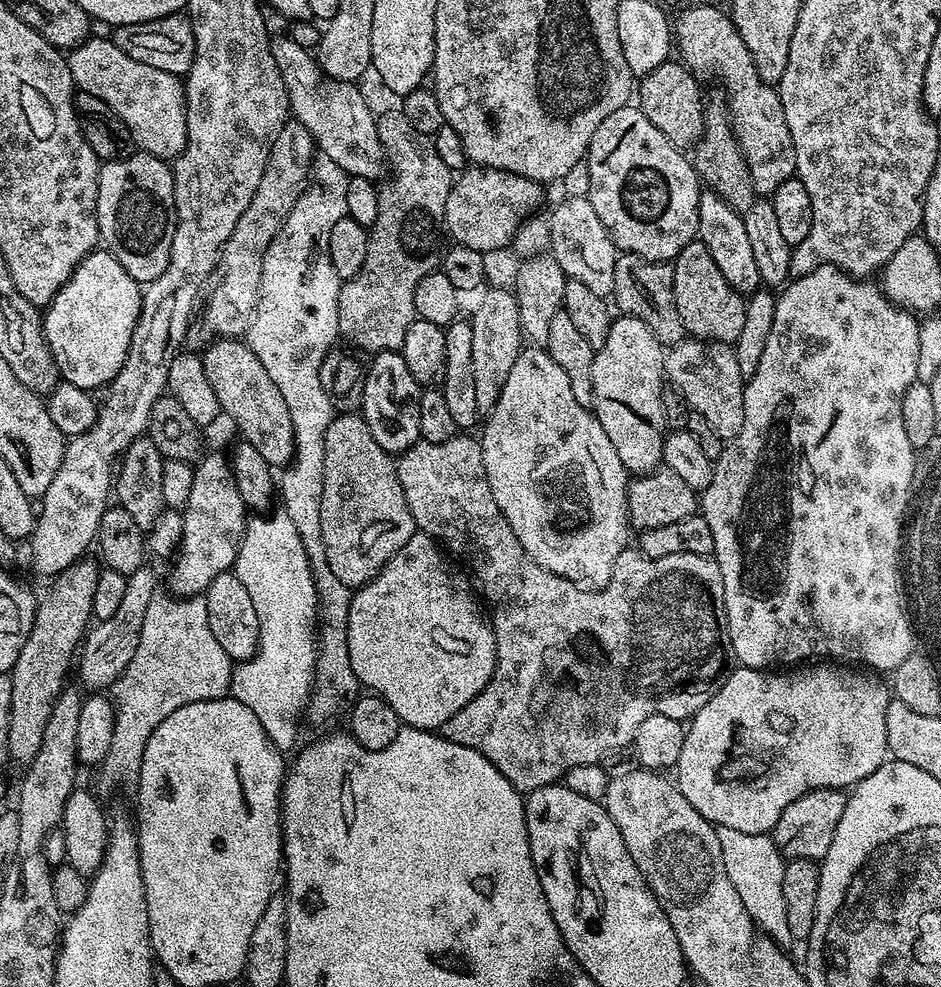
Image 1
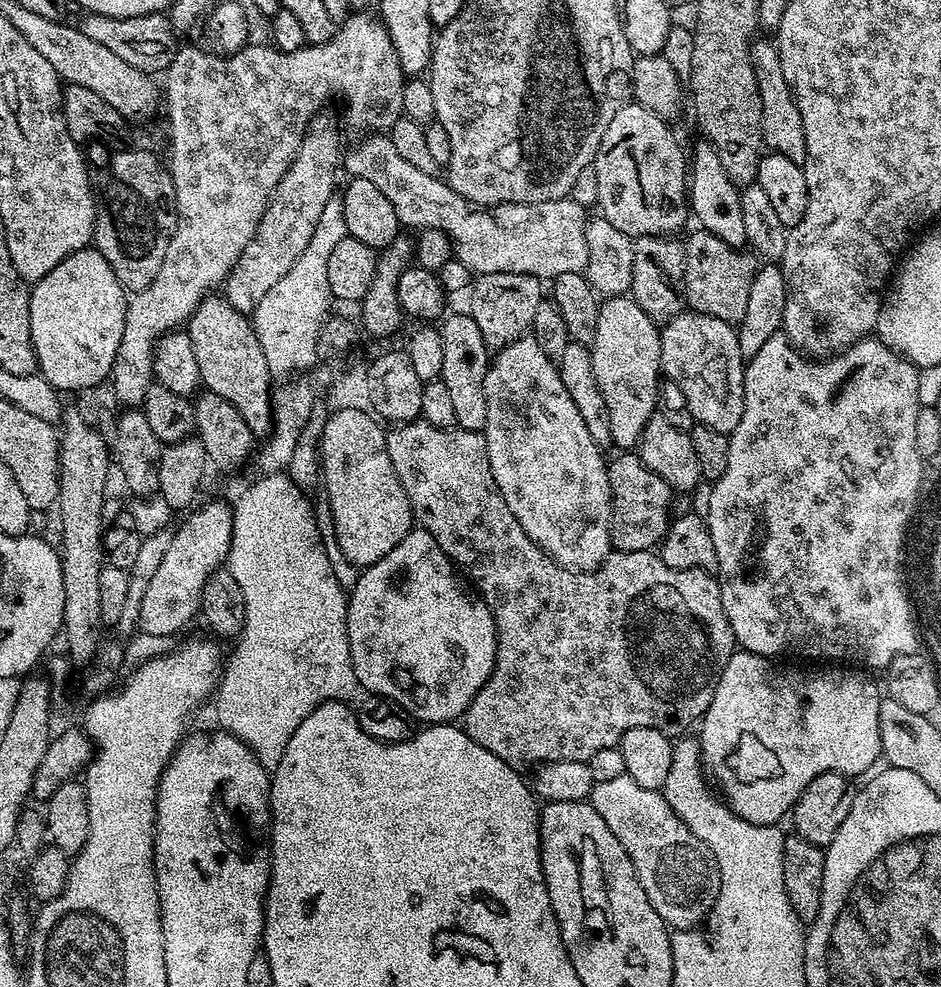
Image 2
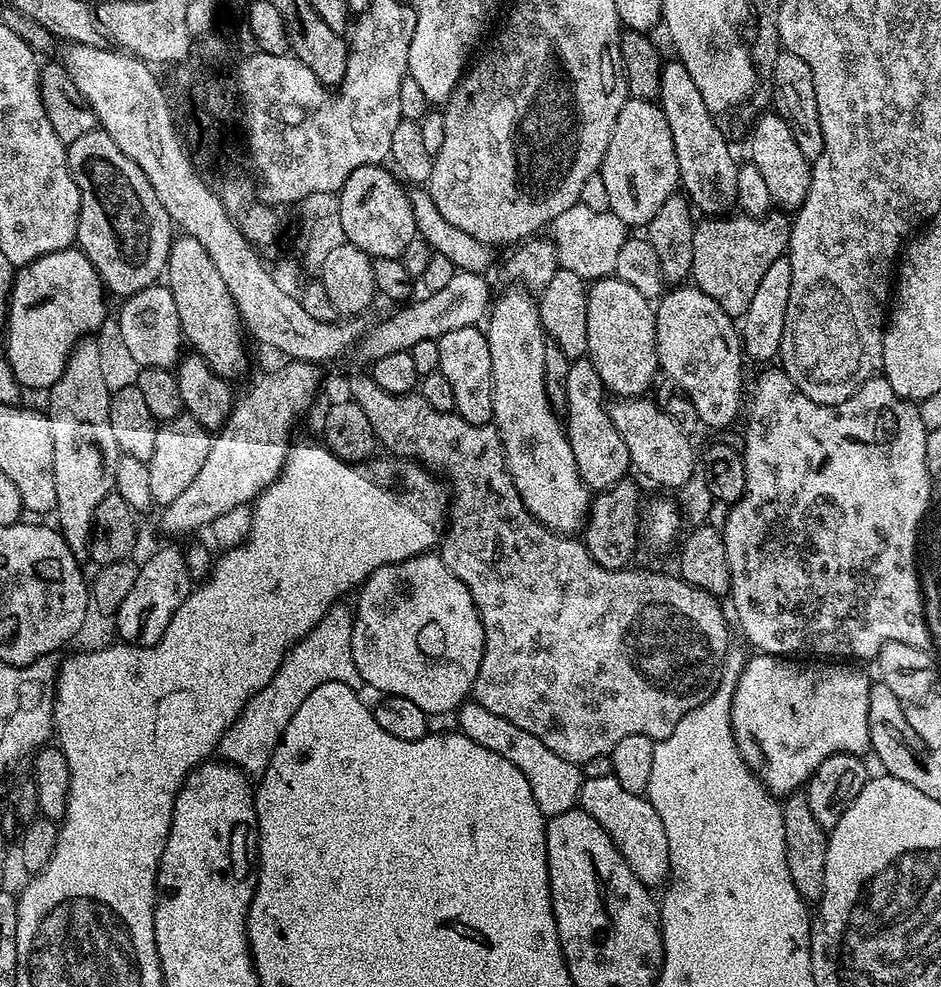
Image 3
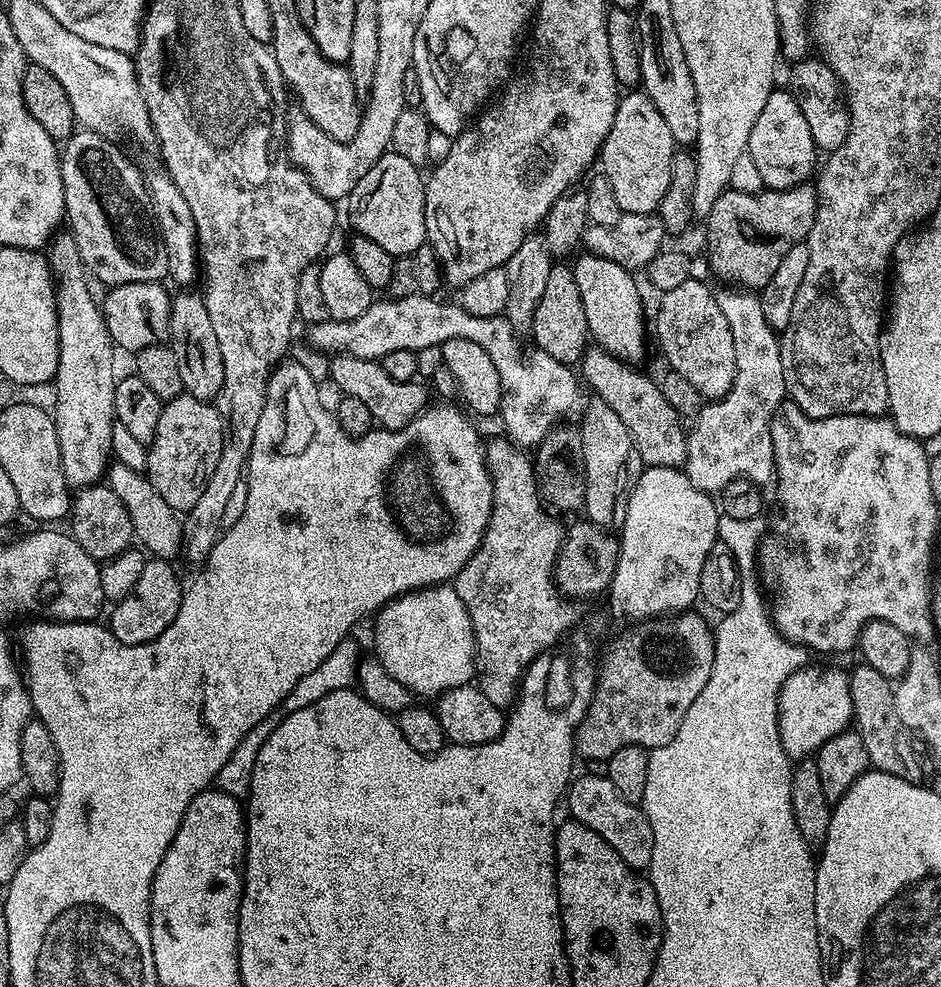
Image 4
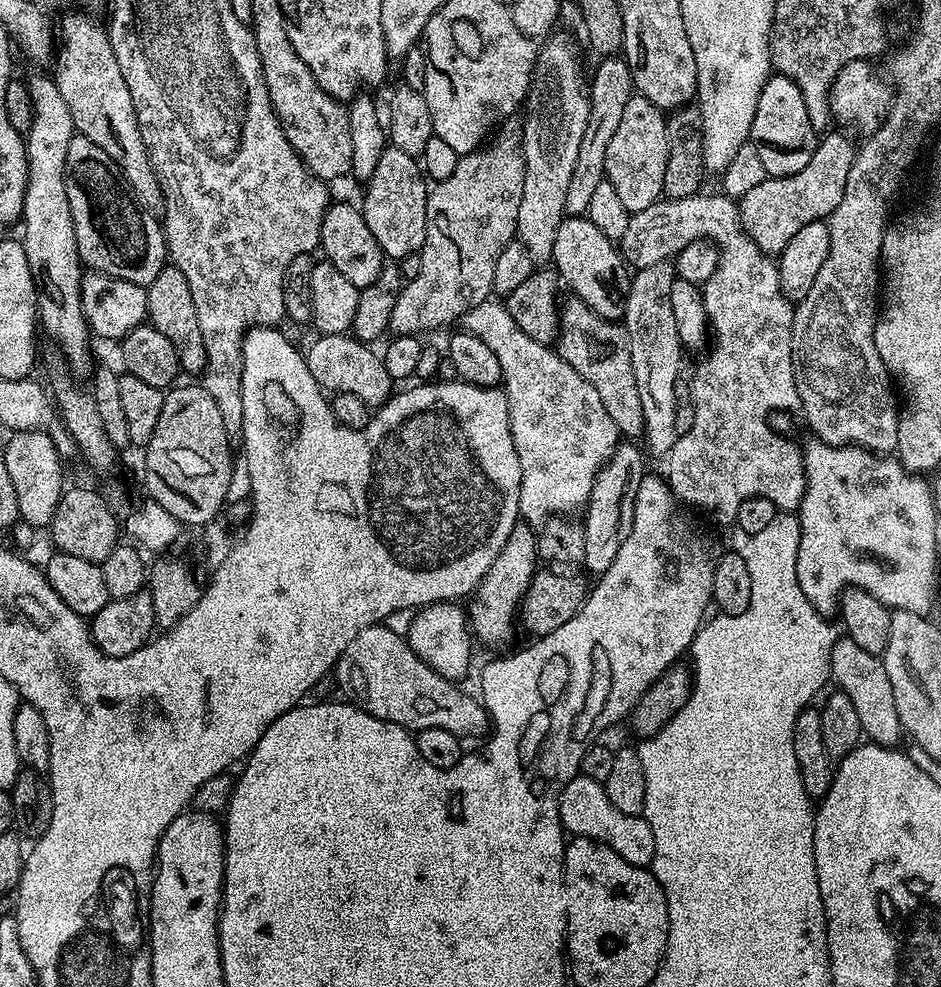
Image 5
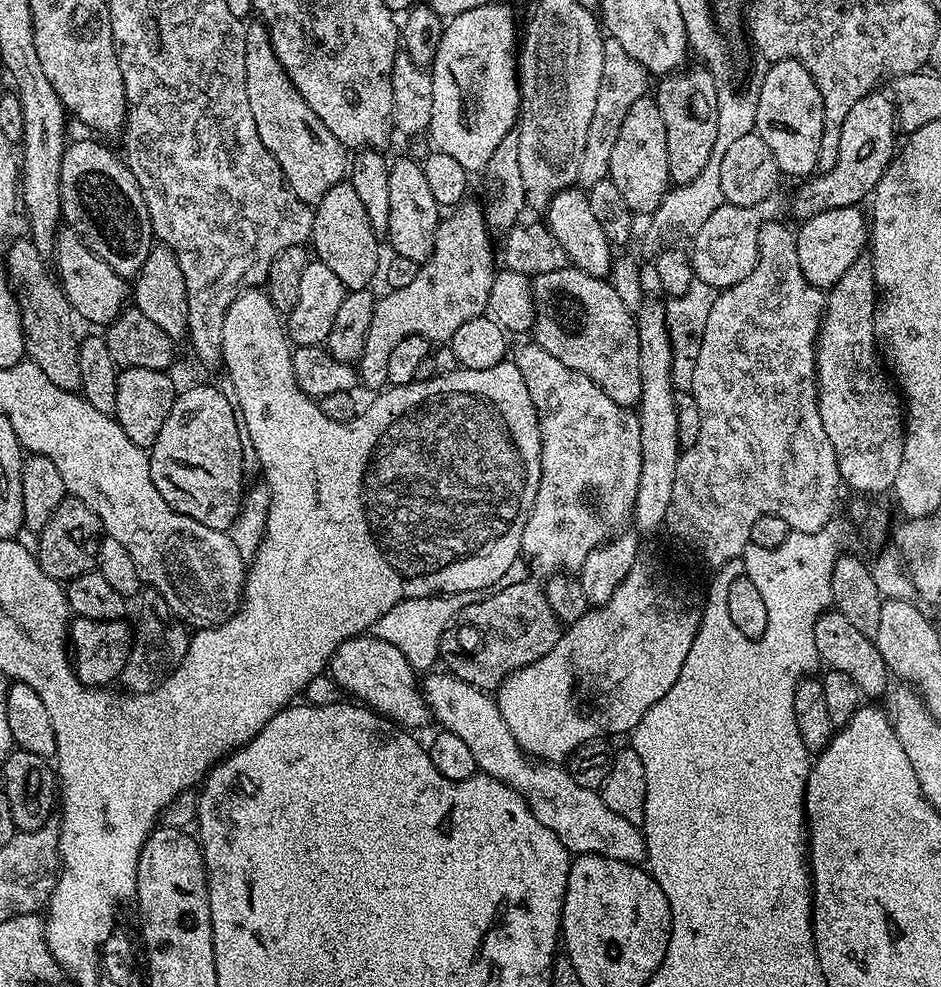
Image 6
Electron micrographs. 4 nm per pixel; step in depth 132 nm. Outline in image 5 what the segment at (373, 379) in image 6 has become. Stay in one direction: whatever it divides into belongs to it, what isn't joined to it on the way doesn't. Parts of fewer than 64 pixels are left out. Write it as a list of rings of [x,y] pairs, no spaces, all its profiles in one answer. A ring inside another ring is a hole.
[[[503,128],[475,152],[463,153],[458,166],[454,166],[454,174],[439,181],[429,191],[426,202],[426,238],[419,251],[422,268],[413,280],[405,283],[398,294],[398,302],[394,302],[394,314],[390,314],[388,323],[388,332],[392,336],[416,336],[420,332],[444,328],[454,320],[461,321],[467,312],[478,306],[478,302],[493,295],[492,283],[498,258],[516,236],[518,202],[522,202],[524,181],[521,129]]]

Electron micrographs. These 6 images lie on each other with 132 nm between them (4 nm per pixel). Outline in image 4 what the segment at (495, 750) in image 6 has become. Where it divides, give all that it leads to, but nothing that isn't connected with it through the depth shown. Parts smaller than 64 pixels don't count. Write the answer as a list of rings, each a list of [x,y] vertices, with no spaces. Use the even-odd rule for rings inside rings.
[[[577,775],[567,789],[571,819],[594,830],[594,834],[602,837],[629,868],[647,869],[650,854],[654,854],[654,834],[650,822],[644,816],[643,807],[626,802],[626,798],[614,790],[607,776],[583,775]]]

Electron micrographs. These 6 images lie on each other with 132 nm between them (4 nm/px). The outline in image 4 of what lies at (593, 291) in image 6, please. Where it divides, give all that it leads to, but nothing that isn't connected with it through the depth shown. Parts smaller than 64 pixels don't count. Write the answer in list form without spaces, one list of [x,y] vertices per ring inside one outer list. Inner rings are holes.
[[[589,346],[584,349],[578,365],[579,375],[583,383],[593,388],[595,395],[618,418],[622,418],[622,426],[630,430],[630,438],[634,438],[634,446],[640,455],[641,465],[653,468],[666,466],[680,468],[688,453],[688,437],[685,425],[680,416],[674,414],[674,406],[662,398],[662,390],[655,379],[651,380],[639,367],[618,359],[599,346]]]

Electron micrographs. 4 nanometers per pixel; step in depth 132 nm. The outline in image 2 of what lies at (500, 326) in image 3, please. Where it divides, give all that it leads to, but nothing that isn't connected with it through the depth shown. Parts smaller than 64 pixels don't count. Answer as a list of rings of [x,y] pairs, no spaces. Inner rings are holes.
[[[525,334],[491,357],[484,393],[486,426],[482,435],[490,458],[490,474],[494,474],[494,482],[502,498],[506,498],[506,506],[514,510],[518,526],[562,567],[571,572],[593,572],[613,551],[609,461],[606,456],[604,460],[601,445],[590,438],[590,430],[586,430],[578,406],[574,406],[570,394],[566,394],[559,367],[531,334]]]

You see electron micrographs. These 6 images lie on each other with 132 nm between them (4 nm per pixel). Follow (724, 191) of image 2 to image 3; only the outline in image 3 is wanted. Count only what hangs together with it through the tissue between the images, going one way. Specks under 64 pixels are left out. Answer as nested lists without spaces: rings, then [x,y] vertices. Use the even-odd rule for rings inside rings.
[[[672,58],[660,69],[660,95],[658,103],[666,114],[670,135],[674,138],[674,154],[680,171],[679,187],[693,209],[705,217],[722,216],[736,208],[738,198],[738,170],[740,164],[728,149],[728,140],[719,128],[717,117],[706,110],[706,102],[694,86],[694,78],[682,61]]]

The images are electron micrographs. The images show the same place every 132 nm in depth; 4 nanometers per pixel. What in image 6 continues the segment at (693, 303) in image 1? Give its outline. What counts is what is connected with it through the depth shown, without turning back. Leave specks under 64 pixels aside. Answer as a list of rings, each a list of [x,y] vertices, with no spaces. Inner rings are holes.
[[[873,90],[854,102],[846,122],[842,122],[842,136],[838,138],[838,162],[828,172],[820,172],[805,179],[804,184],[792,196],[792,212],[797,221],[809,220],[814,214],[826,210],[854,208],[871,197],[882,174],[888,169],[898,148],[898,124],[896,105],[887,91]]]

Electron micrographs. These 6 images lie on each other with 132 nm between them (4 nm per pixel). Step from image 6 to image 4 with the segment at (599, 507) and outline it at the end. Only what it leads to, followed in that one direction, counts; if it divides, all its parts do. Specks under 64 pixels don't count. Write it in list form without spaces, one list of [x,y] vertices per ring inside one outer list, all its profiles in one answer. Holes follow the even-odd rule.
[[[417,294],[397,300],[383,299],[377,299],[366,311],[358,314],[358,318],[327,319],[307,325],[309,342],[320,352],[379,362],[393,350],[418,353],[427,348],[439,348],[441,344],[450,342],[450,338],[470,338],[470,342],[486,350],[486,355],[498,369],[502,382],[498,420],[504,423],[503,435],[524,450],[539,446],[555,424],[571,421],[583,413],[586,400],[580,397],[582,384],[577,373],[569,365],[550,358],[550,354],[541,348],[533,347],[532,352],[524,352],[516,337],[519,336],[517,329],[503,315],[470,314],[458,302],[447,304],[436,296]]]

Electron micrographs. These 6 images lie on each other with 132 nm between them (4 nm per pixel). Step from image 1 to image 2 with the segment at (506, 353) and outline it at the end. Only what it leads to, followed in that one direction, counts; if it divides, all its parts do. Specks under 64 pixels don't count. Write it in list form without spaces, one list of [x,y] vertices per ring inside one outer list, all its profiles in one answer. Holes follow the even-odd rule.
[[[513,272],[479,275],[473,281],[469,291],[468,314],[477,323],[489,351],[500,351],[531,329],[534,313],[544,299],[542,287],[544,286],[539,277]]]

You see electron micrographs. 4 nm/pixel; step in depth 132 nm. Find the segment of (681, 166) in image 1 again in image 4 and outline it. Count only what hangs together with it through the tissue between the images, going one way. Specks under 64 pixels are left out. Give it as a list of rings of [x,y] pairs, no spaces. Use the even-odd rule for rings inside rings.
[[[628,90],[619,97],[614,114],[614,126],[606,134],[600,148],[599,163],[604,163],[602,175],[613,187],[614,197],[623,213],[655,213],[662,202],[662,194],[670,186],[670,162],[678,151],[676,139],[670,134],[658,106],[650,102],[642,90]]]

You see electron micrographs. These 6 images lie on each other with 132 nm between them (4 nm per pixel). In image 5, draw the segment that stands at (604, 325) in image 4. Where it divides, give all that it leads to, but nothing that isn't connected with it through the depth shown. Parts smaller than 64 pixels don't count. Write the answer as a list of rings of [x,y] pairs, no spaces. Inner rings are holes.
[[[565,215],[554,234],[551,263],[559,279],[568,283],[568,292],[577,296],[594,314],[607,320],[623,321],[626,310],[630,268],[619,247],[588,220],[587,215]]]

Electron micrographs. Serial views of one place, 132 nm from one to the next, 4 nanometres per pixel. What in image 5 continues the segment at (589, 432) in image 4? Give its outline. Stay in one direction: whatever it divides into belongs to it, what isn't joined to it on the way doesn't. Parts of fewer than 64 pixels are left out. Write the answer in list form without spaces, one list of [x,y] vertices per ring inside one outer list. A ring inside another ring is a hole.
[[[635,443],[617,444],[614,454],[604,463],[600,473],[596,476],[586,511],[582,516],[584,526],[583,567],[589,568],[593,574],[606,571],[610,562],[614,562],[614,558],[618,558],[618,550],[622,550],[622,542],[626,542],[626,534],[630,534],[630,526],[634,522],[634,498],[638,494],[638,486],[646,474],[646,468],[644,468],[645,453],[643,451],[640,453],[632,444]]]

